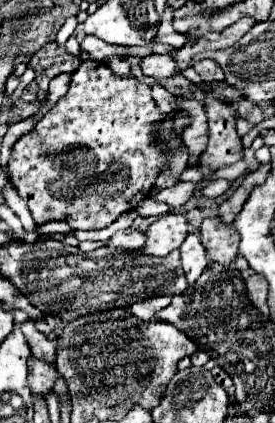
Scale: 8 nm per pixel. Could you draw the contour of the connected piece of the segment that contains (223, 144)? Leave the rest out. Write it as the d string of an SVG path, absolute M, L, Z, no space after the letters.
M206 99L208 115L208 145L198 157L198 165L204 167L226 167L242 159L242 141L236 131L236 111L228 103Z

